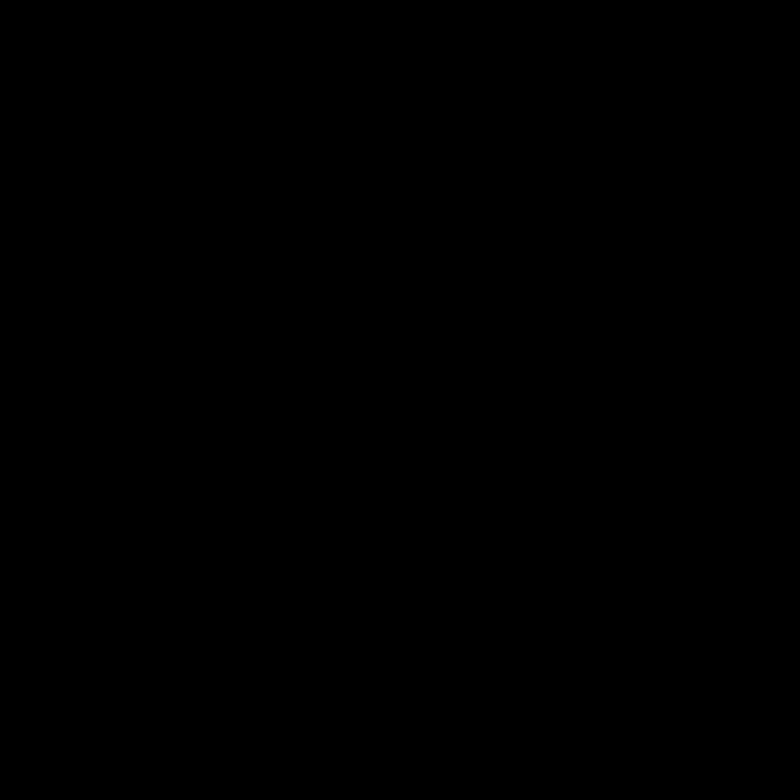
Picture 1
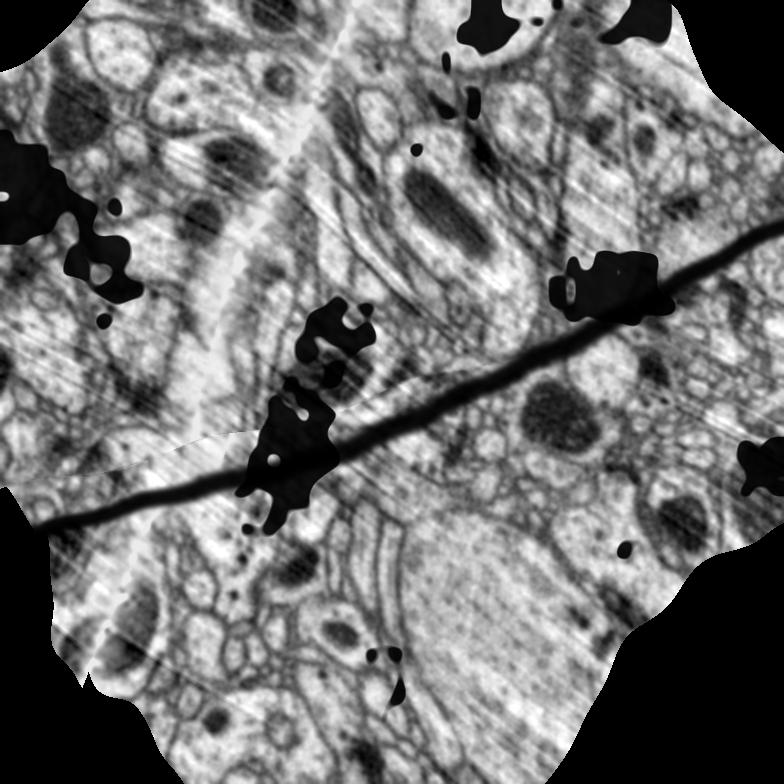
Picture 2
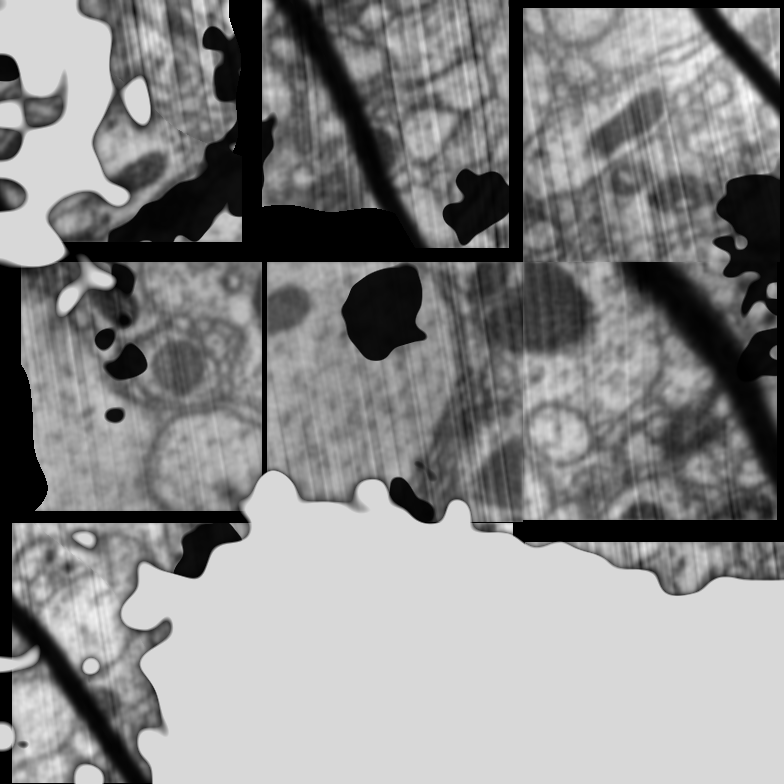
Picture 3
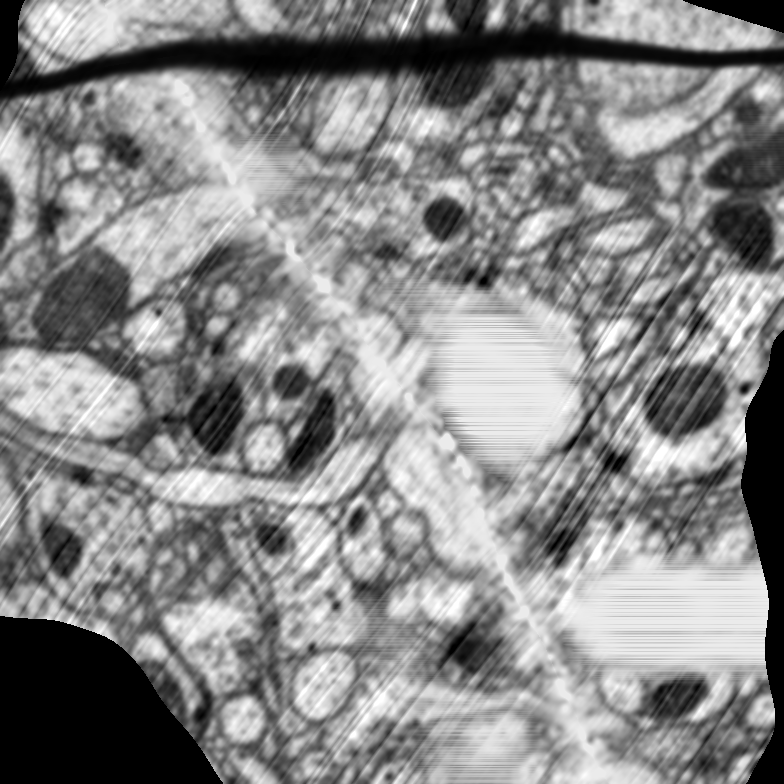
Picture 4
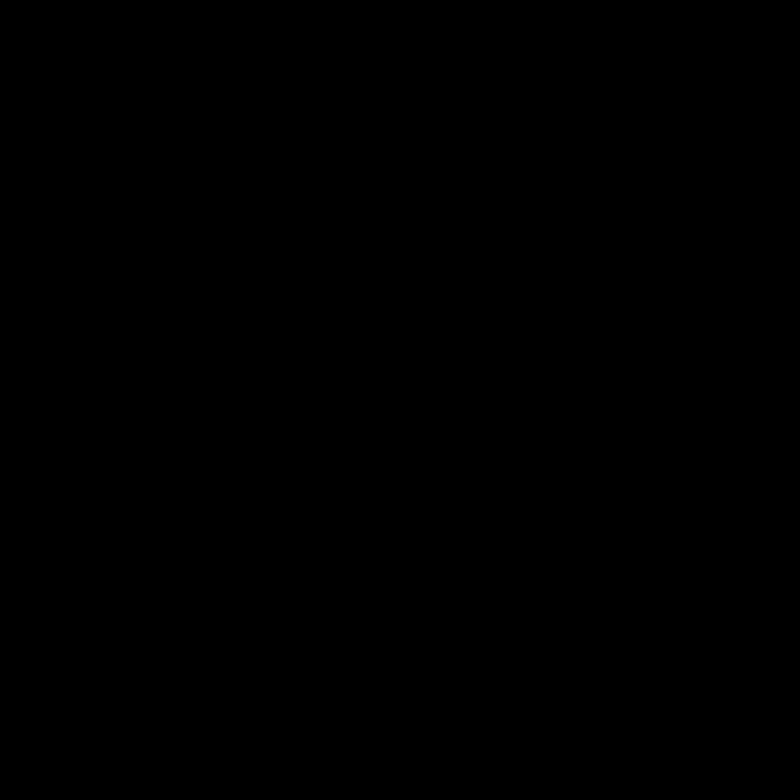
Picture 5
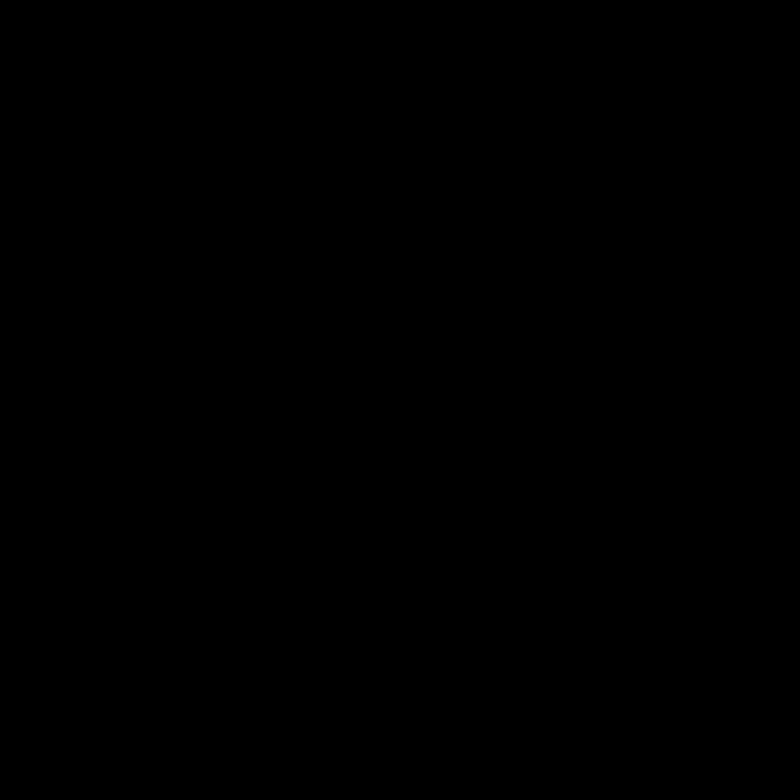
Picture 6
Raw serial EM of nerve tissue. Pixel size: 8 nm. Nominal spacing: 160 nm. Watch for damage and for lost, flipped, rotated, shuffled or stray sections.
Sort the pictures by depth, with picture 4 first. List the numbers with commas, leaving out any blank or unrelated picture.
4, 2, 3

